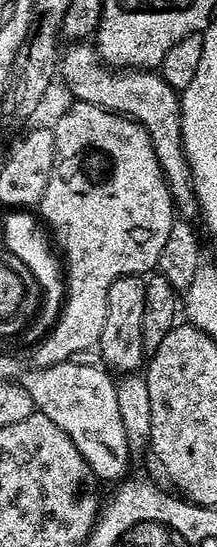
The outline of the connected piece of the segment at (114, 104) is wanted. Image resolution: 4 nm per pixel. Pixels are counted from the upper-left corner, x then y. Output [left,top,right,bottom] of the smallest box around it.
[59,42,199,218]

